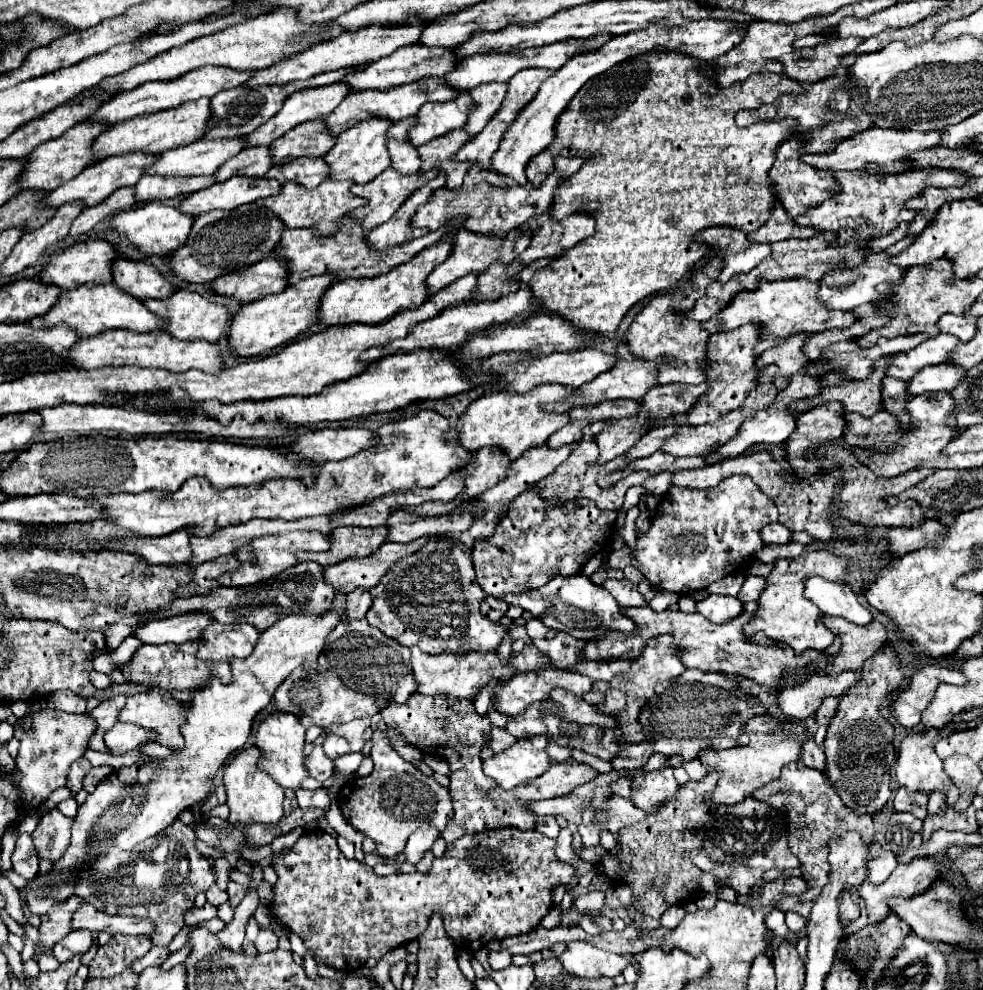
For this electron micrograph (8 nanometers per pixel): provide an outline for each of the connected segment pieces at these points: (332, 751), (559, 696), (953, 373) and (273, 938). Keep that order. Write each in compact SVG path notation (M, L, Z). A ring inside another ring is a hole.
M328 735L328 737L324 739L322 747L324 747L324 753L326 753L330 759L336 759L336 757L340 757L340 755L344 755L344 753L350 751L348 743L346 743L342 737L338 737L338 735Z
M556 689L556 691L552 691L550 701L558 703L562 707L562 715L566 715L570 721L578 721L578 723L586 723L586 725L598 725L598 727L616 727L614 717L598 715L592 705L584 699L576 697L576 695L572 695L570 691Z
M950 363L924 367L908 381L908 391L912 391L912 397L922 393L952 391L962 381L962 377L964 377L964 369Z
M262 927L254 943L256 943L258 953L268 953L272 949L278 949L278 935L274 933L272 927Z

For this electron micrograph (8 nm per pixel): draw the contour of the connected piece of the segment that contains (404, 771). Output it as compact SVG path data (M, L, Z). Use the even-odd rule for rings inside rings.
M380 729L372 735L370 757L374 761L374 771L368 777L358 777L348 781L338 793L338 807L344 819L368 835L376 843L376 853L384 859L392 859L404 851L408 835L414 833L420 825L446 825L452 819L452 799L450 791L442 787L432 775L424 775L414 765L404 761L386 739L386 733Z

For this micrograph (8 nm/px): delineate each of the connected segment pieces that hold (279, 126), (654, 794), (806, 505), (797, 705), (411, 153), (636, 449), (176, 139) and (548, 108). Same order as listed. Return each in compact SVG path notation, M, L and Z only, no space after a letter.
M342 83L298 91L284 103L276 119L270 119L268 123L260 125L252 135L248 135L250 147L270 145L274 139L288 133L296 125L318 119L320 115L330 115L348 93L348 87L342 87Z
M670 767L660 769L660 771L650 771L644 775L636 775L632 779L632 795L630 801L644 809L646 813L654 813L662 801L670 799L678 791L678 783L674 779L674 773Z
M758 451L758 453L754 453L754 455L740 455L740 457L732 457L732 459L722 459L720 463L716 463L716 465L712 465L712 467L706 467L706 469L690 469L690 471L676 471L674 475L672 475L672 481L670 481L670 485L680 485L680 487L692 487L692 489L712 489L712 487L716 487L718 483L720 483L720 479L726 479L726 477L730 477L730 475L750 475L752 477L752 481L760 487L760 491L764 491L770 499L772 499L772 503L778 507L778 511L780 511L780 523L782 525L786 525L790 531L806 531L806 533L810 533L812 537L816 537L816 539L820 539L820 541L830 541L830 537L832 537L832 525L830 525L830 509L832 509L832 501L834 501L834 491L836 491L836 479L834 477L828 477L828 475L824 475L824 477L820 477L820 479L814 479L814 481L810 481L810 483L790 483L790 481L786 481L784 477L788 477L788 475L782 475L782 463L780 461L774 461L772 459L772 453L768 453L768 451Z
M844 671L840 675L812 675L804 683L796 687L784 687L780 691L778 709L792 719L810 717L822 703L822 699L832 695L844 695L852 685L858 683L858 675L852 671Z
M414 117L400 119L400 121L396 121L388 129L388 143L386 143L386 147L388 147L390 159L392 159L392 169L400 171L402 175L416 173L416 169L420 169L418 153L416 153L416 149L406 139L406 133L408 133L408 129L414 123L416 123Z
M670 425L670 427L656 427L656 429L650 429L646 435L642 435L628 451L626 451L626 459L628 461L634 461L634 459L640 459L640 457L648 457L652 453L656 453L664 439L666 437L672 437L676 433L678 425Z
M210 99L182 103L180 107L158 111L156 115L140 115L136 119L128 119L128 123L116 123L116 127L102 133L94 143L94 153L98 159L106 159L110 155L120 155L126 151L150 151L160 155L168 149L198 141L200 135L204 135L204 123L208 121L208 115L212 115Z
M716 19L688 21L688 23L676 25L676 27L670 27L664 23L652 23L640 31L632 31L628 35L618 35L596 51L572 57L564 67L560 67L552 77L548 77L540 85L540 91L534 95L532 103L528 103L528 107L524 107L524 111L520 111L520 117L516 117L516 123L512 123L512 127L508 127L508 135L504 135L504 139L500 141L496 155L492 155L492 163L488 169L508 175L508 177L516 179L516 183L520 183L520 185L526 185L528 183L528 179L524 175L526 163L552 143L554 123L556 123L558 115L564 111L564 107L568 107L568 103L572 101L572 95L576 95L578 89L588 79L608 71L610 67L614 67L616 63L622 63L624 59L634 59L636 55L642 55L648 51L680 51L680 53L692 55L698 61L718 59L720 55L728 53L736 43L740 43L744 33L736 33L734 31L736 25L738 23L734 23L734 21L716 21Z

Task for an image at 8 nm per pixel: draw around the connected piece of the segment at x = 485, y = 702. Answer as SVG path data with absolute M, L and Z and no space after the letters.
M498 680L490 681L485 687L483 687L480 693L474 700L474 707L478 714L486 714L492 705L492 697Z

